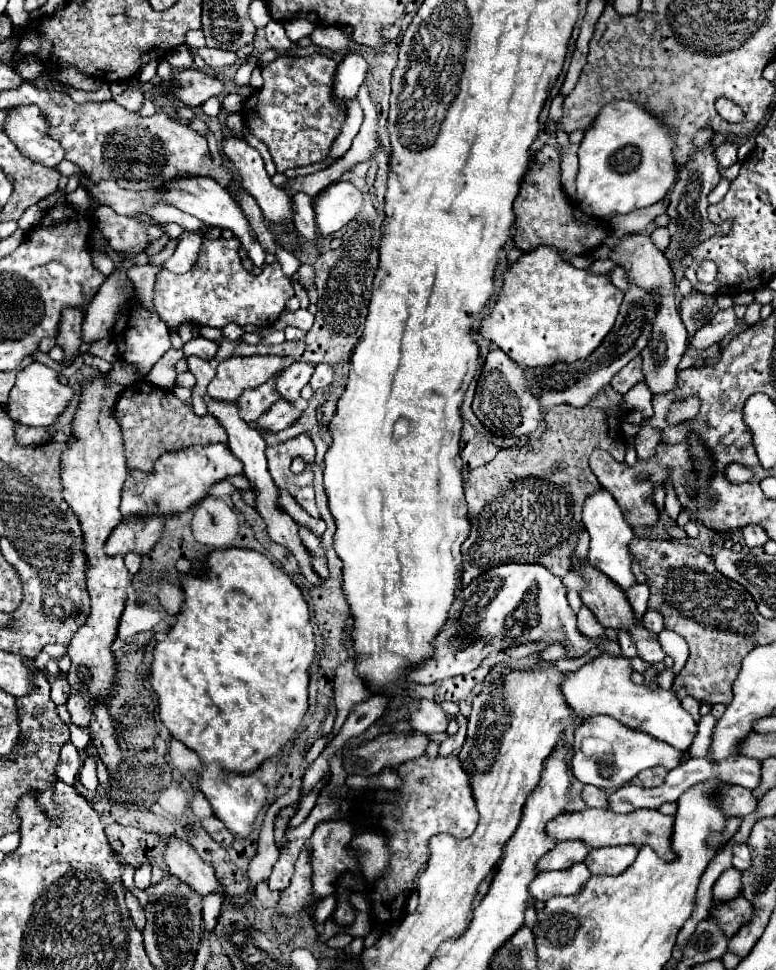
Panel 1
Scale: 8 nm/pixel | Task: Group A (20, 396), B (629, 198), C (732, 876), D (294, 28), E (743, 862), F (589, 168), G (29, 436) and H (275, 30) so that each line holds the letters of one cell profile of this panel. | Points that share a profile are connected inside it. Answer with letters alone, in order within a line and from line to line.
A
B F
C
D
E
G
H

